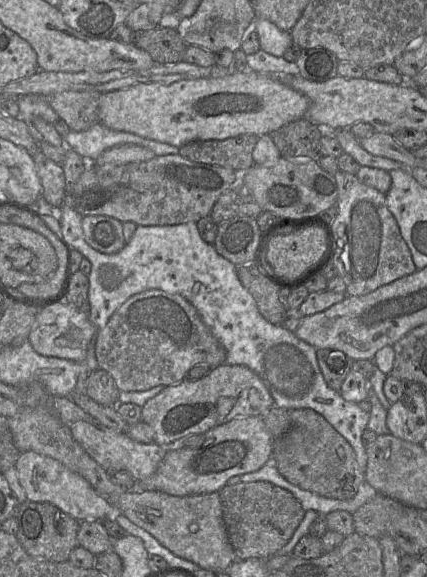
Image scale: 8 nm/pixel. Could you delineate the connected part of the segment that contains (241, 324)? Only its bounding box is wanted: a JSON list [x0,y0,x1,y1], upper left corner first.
[56,203,370,471]

